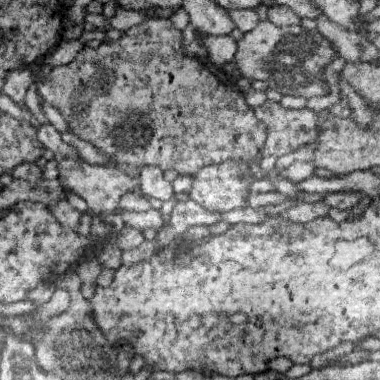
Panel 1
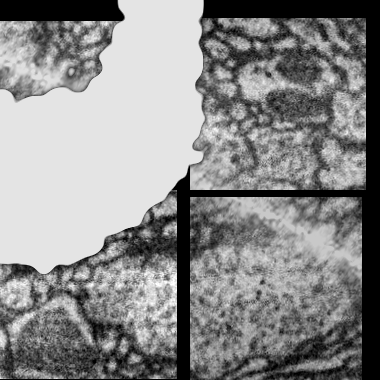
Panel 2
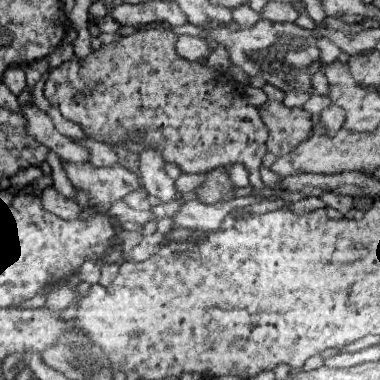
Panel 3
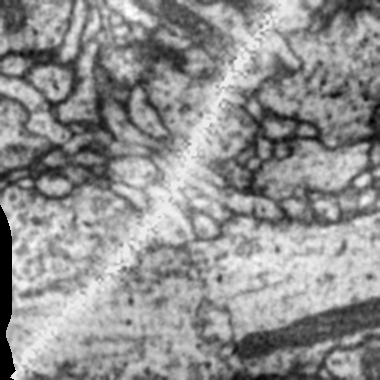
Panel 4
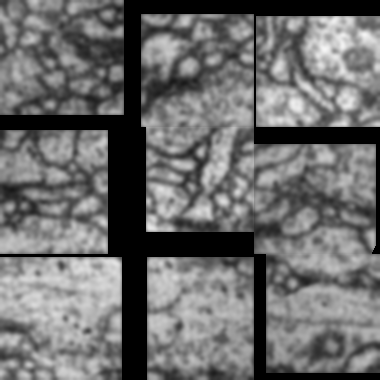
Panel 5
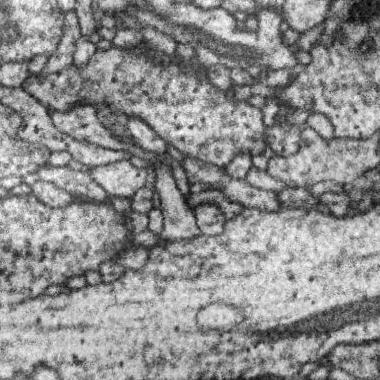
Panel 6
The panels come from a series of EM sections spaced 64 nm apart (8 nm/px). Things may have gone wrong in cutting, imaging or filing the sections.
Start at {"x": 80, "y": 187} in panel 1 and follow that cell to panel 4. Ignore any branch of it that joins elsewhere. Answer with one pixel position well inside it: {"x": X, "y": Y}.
{"x": 137, "y": 172}

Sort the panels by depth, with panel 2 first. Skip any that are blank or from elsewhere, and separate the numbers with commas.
2, 1, 3, 5, 6, 4

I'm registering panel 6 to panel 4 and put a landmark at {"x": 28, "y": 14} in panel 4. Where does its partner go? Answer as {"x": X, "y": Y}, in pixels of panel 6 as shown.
{"x": 23, "y": 20}

